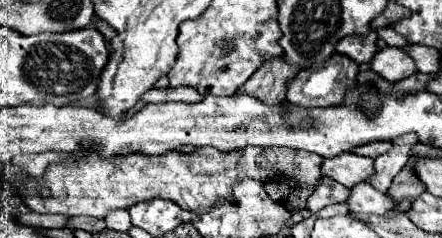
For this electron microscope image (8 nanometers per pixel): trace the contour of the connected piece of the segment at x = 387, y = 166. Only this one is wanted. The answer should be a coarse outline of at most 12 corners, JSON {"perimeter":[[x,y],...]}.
{"perimeter":[[415,135],[393,141],[393,149],[375,159],[367,183],[387,191],[391,179],[411,157]]}

